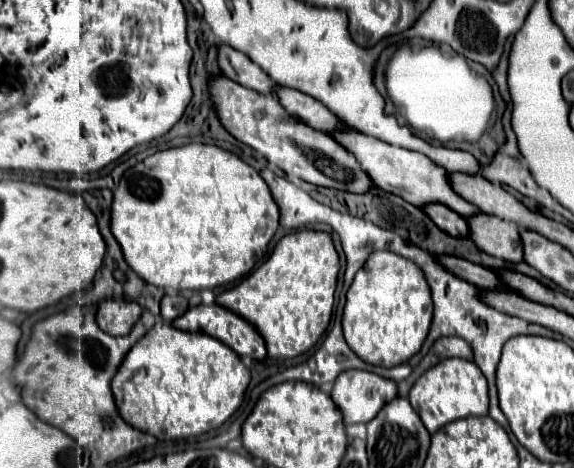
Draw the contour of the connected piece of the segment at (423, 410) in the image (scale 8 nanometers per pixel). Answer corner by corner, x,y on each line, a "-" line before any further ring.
447,359
439,365
427,369
409,391
409,401
413,409
419,413
429,433
435,433
439,427
463,419
469,415
487,415
489,397
487,397
487,381
481,369
473,361
463,359

